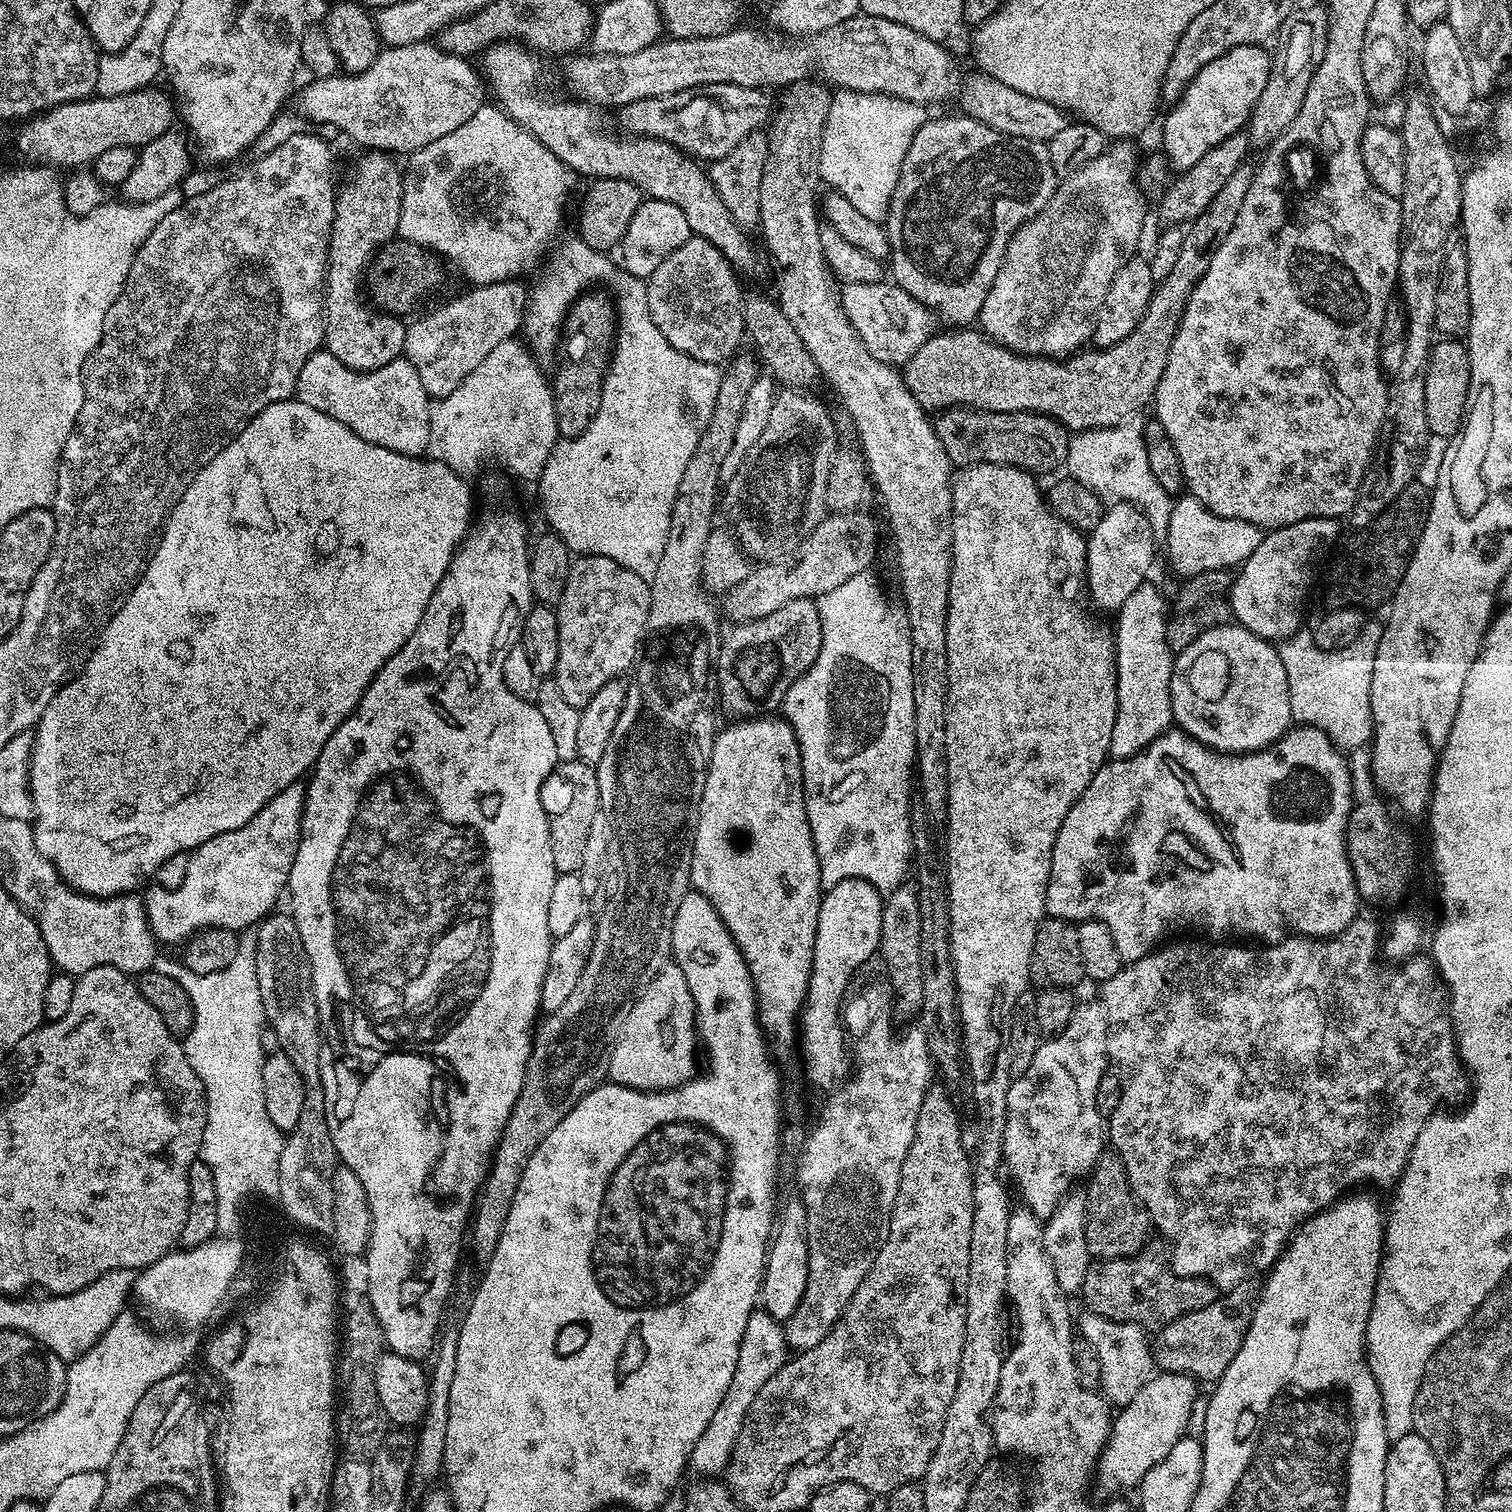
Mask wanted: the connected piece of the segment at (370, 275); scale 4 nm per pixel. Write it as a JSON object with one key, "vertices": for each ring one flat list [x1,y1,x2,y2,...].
{"vertices":[[394,238,377,252,376,257,373,258,372,263,366,269,366,292,370,297,371,303,377,309,383,310,388,314,404,314,400,312,410,311,419,300,426,299,443,282,444,268,440,263,442,263,441,257,433,254,422,245,415,244,409,240]]}

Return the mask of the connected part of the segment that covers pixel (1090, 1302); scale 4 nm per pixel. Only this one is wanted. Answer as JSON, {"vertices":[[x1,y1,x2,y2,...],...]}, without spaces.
{"vertices":[[1141,1250,1134,1256,1113,1260,1093,1259,1078,1291,1080,1296,1084,1295,1083,1307,1094,1314,1102,1314,1102,1318,1130,1322,1145,1330,1159,1330,1165,1328,1170,1321,1177,1320,1179,1316,1202,1310,1202,1306,1210,1306,1210,1302,1216,1300,1218,1289,1215,1284,1201,1280,1199,1276,1180,1276,1165,1257,1163,1260,1158,1253,1148,1251]]}

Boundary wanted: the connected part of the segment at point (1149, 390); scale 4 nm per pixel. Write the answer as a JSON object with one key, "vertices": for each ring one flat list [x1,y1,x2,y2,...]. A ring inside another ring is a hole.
{"vertices":[[1251,163,1241,164,1234,174,1230,174,1226,186,1218,190,1214,202,1198,214,1184,228,1182,250,1178,254,1170,274,1162,278,1152,289,1152,297,1138,322,1138,326,1122,342,1109,348,1093,347,1092,352,1081,350,1067,358,1049,358,1047,356,1018,356,1008,348,1002,348,995,340,984,335,983,331,948,330,937,331,927,340,903,365,902,377,908,385,910,394,925,410,947,410,949,408,974,408,982,412,1040,412,1057,420,1068,429,1069,433,1092,431,1095,428,1116,427,1124,421,1131,421,1139,408,1153,403,1156,387,1162,378,1162,370,1166,370,1166,358,1170,358,1170,342,1174,342,1174,334,1182,320,1186,302,1194,290,1194,286,1206,274,1206,266,1210,266,1210,258,1222,242,1226,242,1226,234,1230,234,1230,226,1234,226,1234,218,1238,218,1238,209,1242,207,1242,198,1246,198,1246,190,1252,181,1254,171]]}

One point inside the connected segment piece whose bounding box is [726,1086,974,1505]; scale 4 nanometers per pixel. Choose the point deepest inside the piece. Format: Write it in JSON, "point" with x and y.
{"point":[882,1380]}

